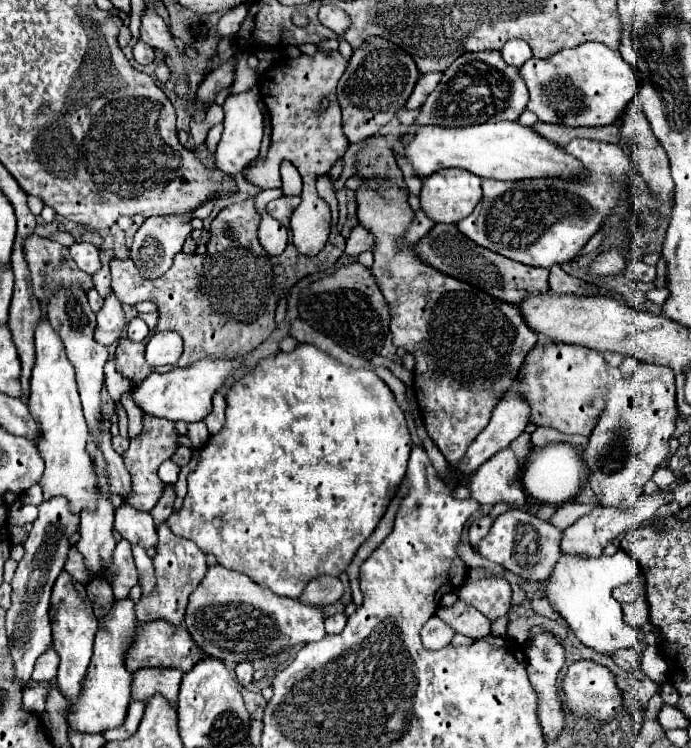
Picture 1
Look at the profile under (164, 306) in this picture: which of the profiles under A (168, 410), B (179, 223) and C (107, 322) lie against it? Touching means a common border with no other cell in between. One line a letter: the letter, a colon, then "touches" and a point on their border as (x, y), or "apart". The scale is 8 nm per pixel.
A: touches (188, 365)
B: touches (156, 277)
C: touches (116, 295)

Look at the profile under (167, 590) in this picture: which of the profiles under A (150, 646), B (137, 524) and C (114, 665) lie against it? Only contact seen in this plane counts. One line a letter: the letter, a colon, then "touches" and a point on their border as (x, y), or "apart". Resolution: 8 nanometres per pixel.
A: touches (163, 619)
B: touches (157, 537)
C: touches (135, 613)

